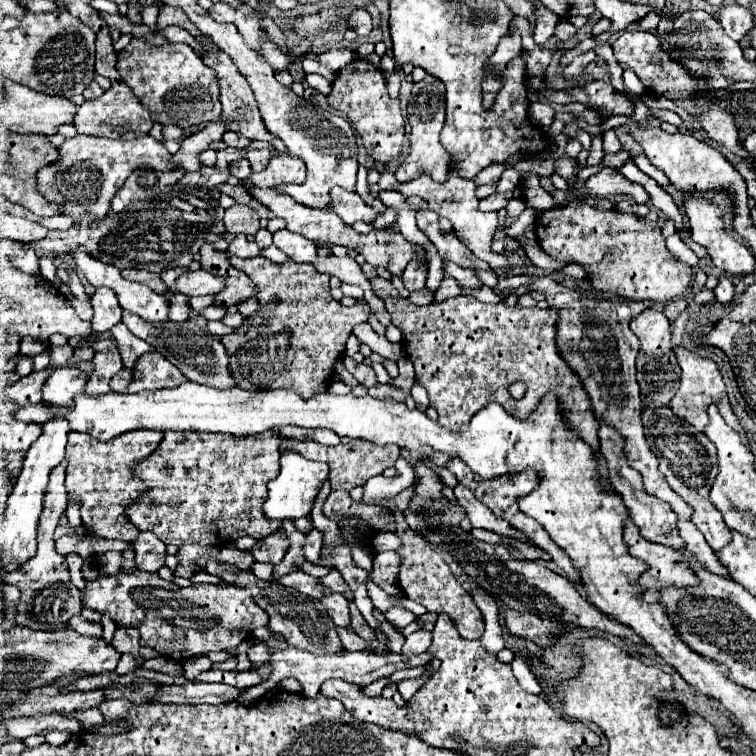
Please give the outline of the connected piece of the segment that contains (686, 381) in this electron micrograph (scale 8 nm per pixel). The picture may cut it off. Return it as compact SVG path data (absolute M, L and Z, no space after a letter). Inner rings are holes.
M677 347L675 349L675 355L677 355L677 361L679 361L679 367L681 367L681 387L675 395L675 399L671 399L670 408L681 419L685 419L687 423L691 423L697 431L703 431L705 425L709 423L709 415L707 415L707 407L709 405L717 405L719 413L723 415L723 419L741 435L741 441L743 445L747 445L747 435L737 419L737 415L731 411L729 407L729 399L727 399L727 391L725 391L725 383L721 379L721 373L717 369L717 365L711 361L711 359L703 359L703 357L697 357L695 353L683 349L683 347Z

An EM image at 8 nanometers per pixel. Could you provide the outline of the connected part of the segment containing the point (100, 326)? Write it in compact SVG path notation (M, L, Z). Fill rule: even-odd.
M99 287L91 297L93 305L93 319L91 319L91 337L99 337L101 333L109 331L113 325L121 321L123 309L119 307L115 293L107 287Z

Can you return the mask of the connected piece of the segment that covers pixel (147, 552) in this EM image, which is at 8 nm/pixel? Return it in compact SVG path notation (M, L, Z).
M149 531L141 533L133 541L133 547L135 547L135 553L137 553L135 561L137 561L139 571L157 573L165 565L165 555L167 555L165 543L159 541L159 537L151 535Z

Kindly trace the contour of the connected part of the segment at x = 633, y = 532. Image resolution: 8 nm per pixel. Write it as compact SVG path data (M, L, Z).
M629 519L625 525L625 541L629 553L637 559L643 559L649 565L649 571L639 579L639 585L645 589L651 587L697 587L699 579L689 569L689 559L677 551L663 545L647 543L635 523Z

